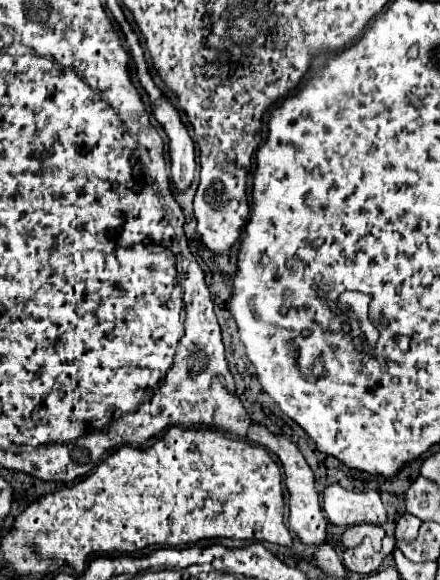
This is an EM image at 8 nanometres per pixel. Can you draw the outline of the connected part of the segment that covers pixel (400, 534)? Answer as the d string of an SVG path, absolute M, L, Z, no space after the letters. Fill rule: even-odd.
M410 513L403 514L395 527L395 541L409 541L417 537L422 522Z

